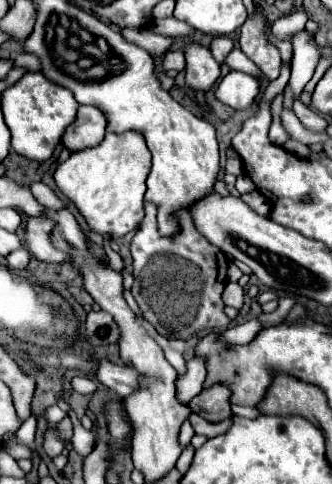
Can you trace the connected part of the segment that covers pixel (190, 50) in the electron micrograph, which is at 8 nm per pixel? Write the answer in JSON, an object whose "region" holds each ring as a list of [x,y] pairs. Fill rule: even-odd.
{"region":[[[187,41],[183,47],[183,55],[187,63],[185,65],[187,85],[191,85],[193,89],[201,89],[201,91],[211,89],[221,73],[221,65],[213,59],[211,51],[197,41]]]}

